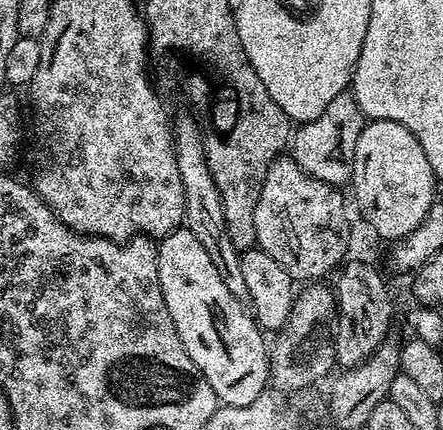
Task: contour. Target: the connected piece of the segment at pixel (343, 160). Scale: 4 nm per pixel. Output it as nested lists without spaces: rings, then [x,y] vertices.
[[[348,91],[340,93],[327,105],[326,111],[318,115],[318,119],[303,122],[295,130],[290,141],[290,156],[298,163],[298,167],[302,167],[302,171],[314,179],[333,187],[347,186],[352,180],[354,146],[365,124],[365,115],[358,107],[356,98]]]

